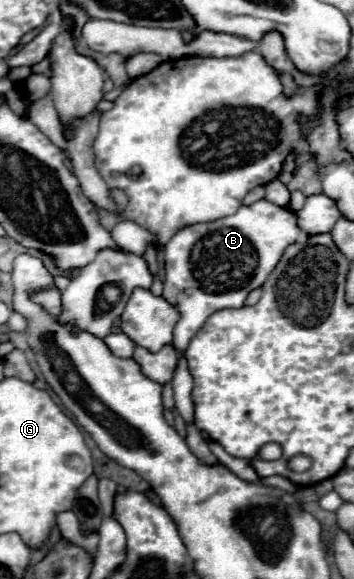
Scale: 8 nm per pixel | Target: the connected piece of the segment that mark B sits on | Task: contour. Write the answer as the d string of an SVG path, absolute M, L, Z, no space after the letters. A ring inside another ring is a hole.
M266 199L250 207L242 205L234 215L180 229L164 247L166 279L162 295L180 311L172 345L184 351L212 313L244 307L246 295L266 281L284 249L298 237L296 215Z

